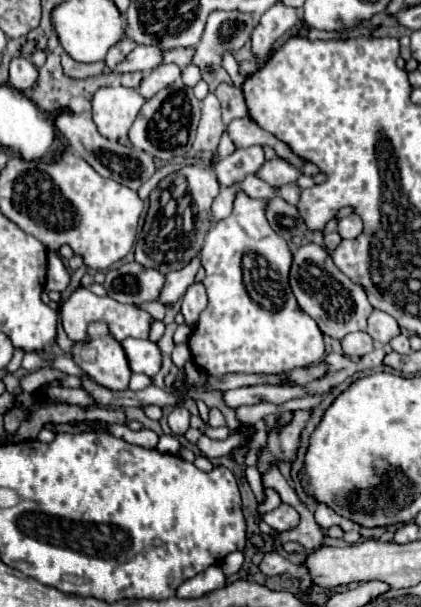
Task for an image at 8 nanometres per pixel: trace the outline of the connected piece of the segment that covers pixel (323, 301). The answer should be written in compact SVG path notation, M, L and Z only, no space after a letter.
M316 243L302 245L292 259L290 289L304 313L308 313L328 337L342 339L352 331L364 331L366 319L372 313L372 305L364 289L352 283L332 261L328 251Z

